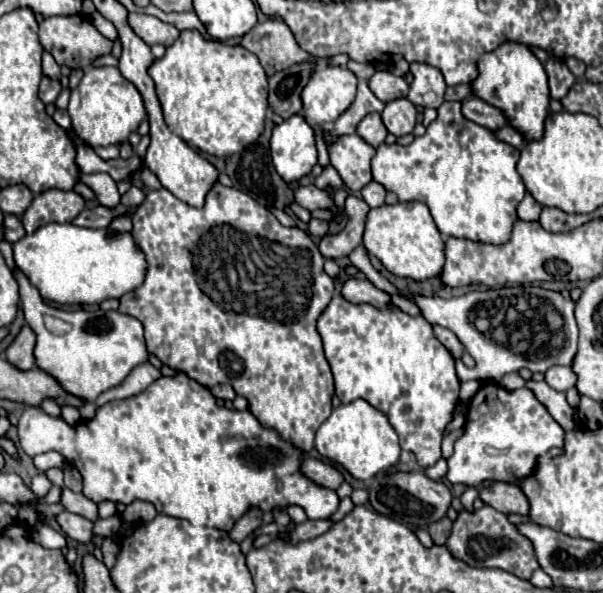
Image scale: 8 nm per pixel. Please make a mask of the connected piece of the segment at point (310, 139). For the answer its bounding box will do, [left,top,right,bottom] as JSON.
[270,114,318,182]

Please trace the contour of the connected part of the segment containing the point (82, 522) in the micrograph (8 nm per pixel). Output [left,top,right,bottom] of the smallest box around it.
[56,512,92,542]

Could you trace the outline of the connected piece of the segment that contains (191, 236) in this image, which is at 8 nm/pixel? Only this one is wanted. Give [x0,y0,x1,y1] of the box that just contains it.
[118,182,334,454]

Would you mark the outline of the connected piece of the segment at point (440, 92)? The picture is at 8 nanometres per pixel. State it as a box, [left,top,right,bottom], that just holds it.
[406,62,446,108]

